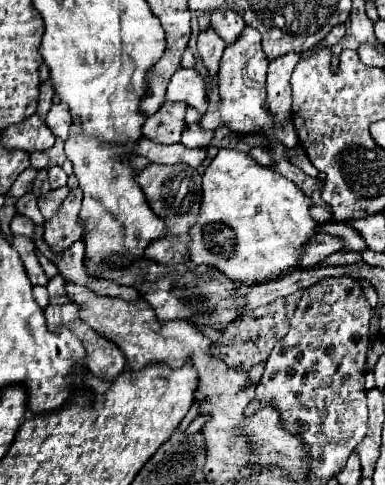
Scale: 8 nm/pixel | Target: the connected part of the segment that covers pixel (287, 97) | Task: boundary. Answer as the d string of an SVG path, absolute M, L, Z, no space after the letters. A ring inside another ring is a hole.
M288 53L274 59L268 67L266 79L266 93L268 93L268 107L274 117L274 129L282 129L290 121L290 107L292 107L292 87L290 75L300 61L298 53Z

